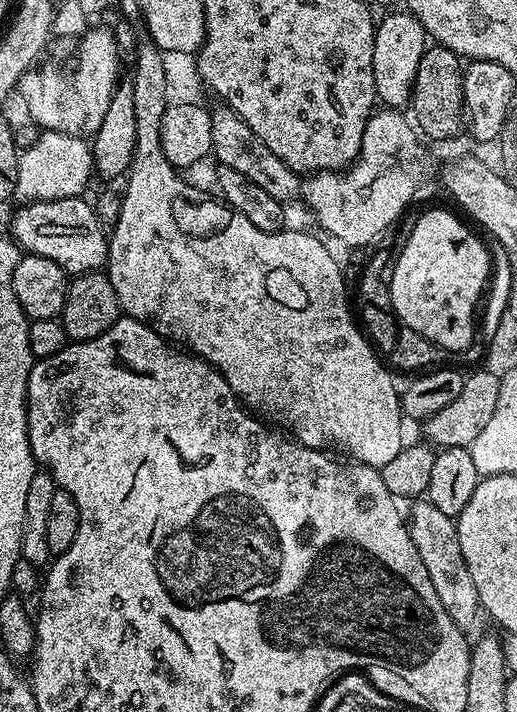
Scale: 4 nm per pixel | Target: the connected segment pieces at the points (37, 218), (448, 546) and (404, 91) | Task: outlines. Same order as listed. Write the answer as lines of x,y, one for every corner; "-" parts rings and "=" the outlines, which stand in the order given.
67,196
61,200
21,203
21,208
12,216
11,239
25,253
58,262
58,266
62,266
69,277
101,271
108,263
108,236
105,225
96,216
95,207
86,201
78,196
=
420,498
415,501
412,508
412,516
407,517
408,533
414,542
414,550
418,550
418,558
422,558
422,566
426,566
426,574
430,574
430,582
434,582
434,591
437,592
442,606
446,606
446,614
454,618
458,627
465,630
471,629
470,626
476,620
476,615
481,615
480,599
478,590
474,590
474,578
470,578
470,570
466,570
466,558
462,558
462,545
458,543
455,519
442,510
438,510
427,499
=
407,10
392,12
376,26
374,42
374,86
377,101
388,110
404,110
409,107
414,86
414,74
418,74
418,62
426,51
424,27

